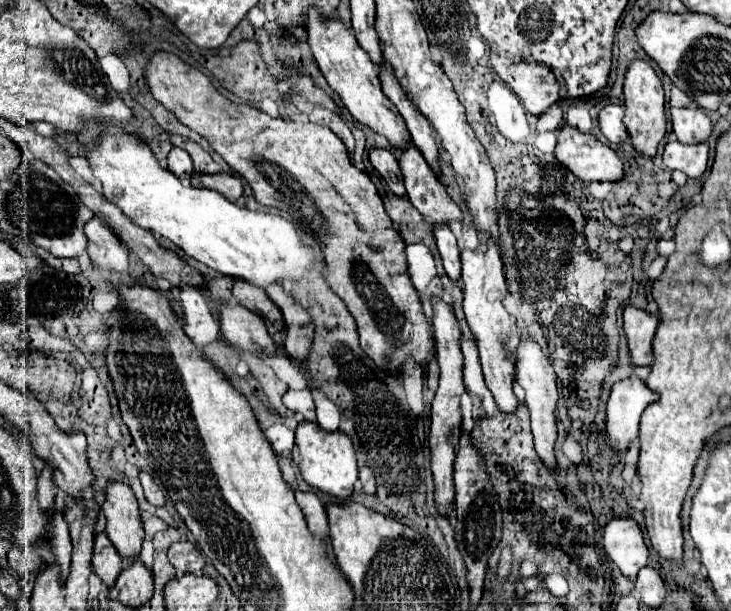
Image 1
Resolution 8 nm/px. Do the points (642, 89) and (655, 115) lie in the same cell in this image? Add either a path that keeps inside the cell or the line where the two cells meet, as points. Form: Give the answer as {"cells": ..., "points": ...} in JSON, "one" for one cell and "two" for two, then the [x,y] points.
{"cells":"one","points":[[653,100]]}

